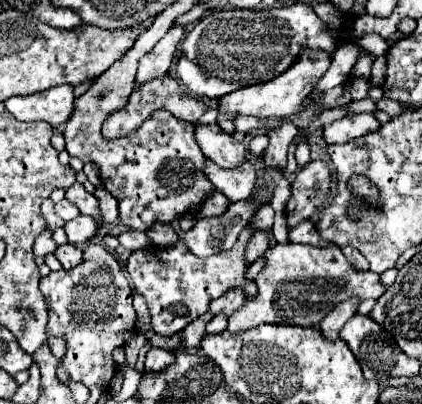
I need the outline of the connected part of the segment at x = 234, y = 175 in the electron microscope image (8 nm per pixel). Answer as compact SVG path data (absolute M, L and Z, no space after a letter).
M207 160L205 176L231 202L253 198L255 188L257 188L257 172L249 160L245 164L241 164L241 168L235 168L235 170L223 170L215 162Z

